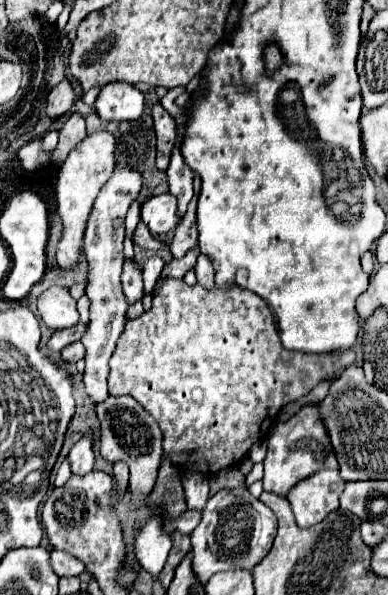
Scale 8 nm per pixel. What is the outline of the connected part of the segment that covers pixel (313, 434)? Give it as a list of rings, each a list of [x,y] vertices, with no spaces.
[[[317,404],[315,406],[303,406],[293,418],[287,422],[277,422],[269,428],[267,434],[267,458],[265,458],[265,488],[285,496],[293,484],[303,480],[305,476],[311,476],[317,470],[323,468],[337,468],[337,458],[333,456],[333,448],[329,444],[329,436],[325,432],[325,426],[321,424],[321,418],[317,416]]]

